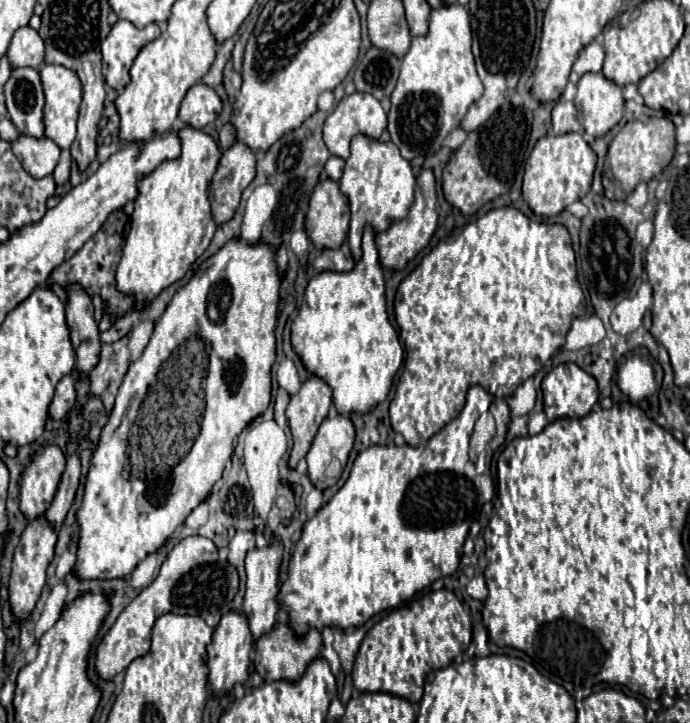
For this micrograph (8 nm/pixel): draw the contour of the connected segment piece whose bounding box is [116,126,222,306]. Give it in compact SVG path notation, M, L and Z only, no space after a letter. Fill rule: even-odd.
M182 126L178 130L178 138L182 144L180 158L164 160L154 172L138 180L138 196L134 200L134 212L132 212L132 230L124 244L124 254L116 270L118 290L134 296L136 306L144 306L146 300L152 300L154 296L160 294L160 290L180 280L188 272L190 264L208 248L216 232L216 222L210 210L210 182L222 152L210 134L196 130L192 126Z

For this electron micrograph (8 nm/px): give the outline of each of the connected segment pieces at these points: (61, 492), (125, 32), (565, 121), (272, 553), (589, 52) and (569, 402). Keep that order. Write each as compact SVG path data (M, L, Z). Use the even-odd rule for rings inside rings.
M76 440L68 444L68 464L66 464L66 470L62 474L62 480L60 480L60 486L58 486L58 492L54 496L54 502L50 504L50 508L46 510L44 518L48 520L48 524L52 524L54 532L60 530L72 502L74 502L74 494L76 494L76 488L78 488L78 478L80 478L80 458L78 458L78 444Z
M118 20L102 42L102 74L106 84L114 90L122 90L130 82L128 72L142 46L156 40L158 36L160 28L156 24L136 28L128 20Z
M558 100L552 110L552 126L554 134L568 134L568 132L582 132L582 124L578 120L578 112L574 102Z
M270 540L270 544L266 548L250 550L248 556L246 556L248 584L246 584L246 596L244 596L242 612L248 618L248 626L250 626L250 632L252 632L254 640L268 634L274 628L274 622L276 622L276 614L278 614L276 596L278 596L278 564L280 564L280 558L282 558L280 540Z
M590 42L578 56L578 60L572 66L570 82L578 84L578 80L588 72L600 72L604 62L604 48L598 42Z
M574 362L548 372L542 380L542 394L548 420L584 418L598 402L596 380Z

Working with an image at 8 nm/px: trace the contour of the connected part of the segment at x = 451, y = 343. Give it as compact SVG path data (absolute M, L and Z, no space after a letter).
M504 206L504 208L496 208L496 210L486 212L482 218L478 218L476 222L466 224L464 228L452 230L430 254L426 254L422 258L418 268L414 272L410 272L402 280L402 284L398 286L398 294L396 294L396 302L394 302L394 314L396 314L396 322L400 326L400 336L404 340L406 360L404 360L404 370L402 370L400 382L396 386L394 400L390 404L390 424L392 424L394 432L400 432L404 436L406 444L410 444L410 446L426 444L436 432L440 432L440 428L444 424L448 424L450 420L454 420L460 414L460 410L464 406L466 392L474 384L480 384L490 394L500 396L500 398L512 396L512 392L524 380L528 380L530 376L534 376L542 368L542 358L546 362L556 350L560 350L564 346L564 340L566 340L572 318L582 316L584 308L586 308L584 292L582 292L582 288L576 280L576 260L574 260L572 240L570 240L570 234L568 234L566 226L534 222L534 220L526 218L520 210L516 210L512 206Z

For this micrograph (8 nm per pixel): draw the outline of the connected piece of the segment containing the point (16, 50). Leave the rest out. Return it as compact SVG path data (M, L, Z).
M30 26L18 28L12 36L12 44L8 48L8 58L12 66L30 66L38 68L44 62L44 42L38 32Z

